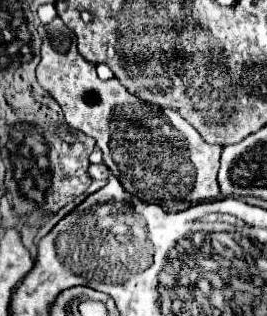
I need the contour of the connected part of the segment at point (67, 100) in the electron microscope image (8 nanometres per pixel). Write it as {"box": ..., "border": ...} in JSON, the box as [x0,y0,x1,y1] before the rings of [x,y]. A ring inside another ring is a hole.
{"box":[36,18,222,212],"border":[[[54,18],[44,28],[46,28],[46,34],[42,40],[42,60],[36,70],[38,82],[60,104],[68,126],[96,140],[98,148],[104,154],[104,164],[120,180],[120,184],[136,198],[144,202],[160,204],[164,210],[172,210],[172,212],[194,206],[194,204],[202,204],[202,202],[214,202],[220,194],[216,174],[218,174],[222,148],[216,144],[208,146],[208,142],[204,142],[204,138],[176,110],[160,108],[160,106],[138,100],[116,78],[102,82],[96,76],[94,64],[90,64],[88,60],[80,56],[76,48],[74,32],[68,30],[60,18]]]}

